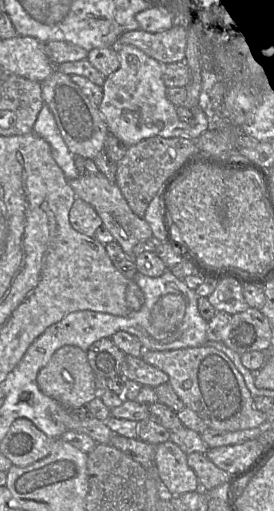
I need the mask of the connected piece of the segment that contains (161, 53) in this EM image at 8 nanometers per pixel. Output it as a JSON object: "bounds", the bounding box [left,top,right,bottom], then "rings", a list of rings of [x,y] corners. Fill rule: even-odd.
{"bounds":[116,24,187,64],"rings":[[[178,24],[156,33],[141,29],[127,31],[117,39],[116,46],[133,45],[161,64],[184,61],[187,30]]]}

